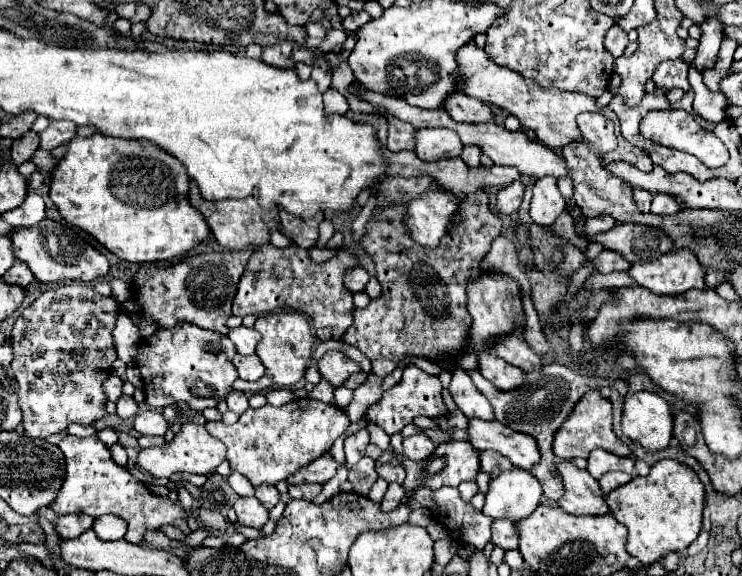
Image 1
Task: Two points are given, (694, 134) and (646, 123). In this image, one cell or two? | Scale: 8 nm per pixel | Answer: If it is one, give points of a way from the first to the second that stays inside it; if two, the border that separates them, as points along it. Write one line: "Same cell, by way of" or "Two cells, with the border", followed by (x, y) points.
Same cell, by way of (694, 137)

